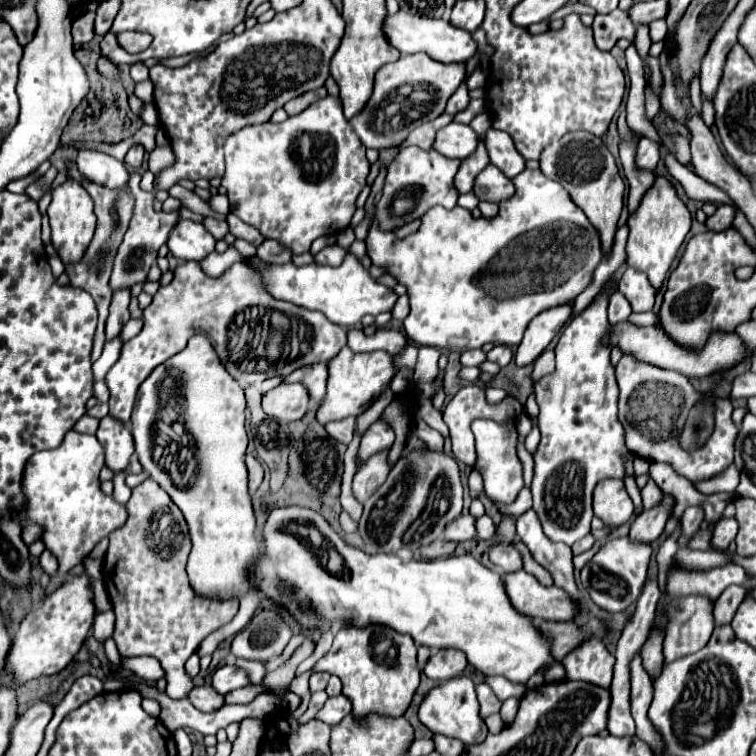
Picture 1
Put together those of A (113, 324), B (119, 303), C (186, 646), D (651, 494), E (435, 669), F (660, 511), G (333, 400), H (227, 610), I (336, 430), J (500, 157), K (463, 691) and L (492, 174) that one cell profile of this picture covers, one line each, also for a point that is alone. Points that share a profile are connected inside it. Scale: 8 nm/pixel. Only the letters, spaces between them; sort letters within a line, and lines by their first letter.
A B
C H
D
E
F
G
I
J
K
L

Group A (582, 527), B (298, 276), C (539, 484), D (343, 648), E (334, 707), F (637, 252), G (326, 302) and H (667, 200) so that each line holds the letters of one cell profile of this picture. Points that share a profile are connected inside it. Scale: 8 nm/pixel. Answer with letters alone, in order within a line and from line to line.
A C
B G
D
E
F H

